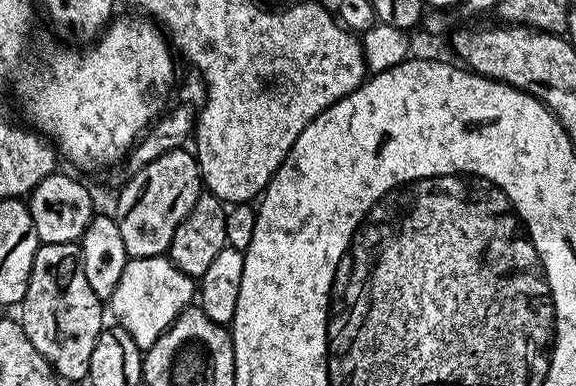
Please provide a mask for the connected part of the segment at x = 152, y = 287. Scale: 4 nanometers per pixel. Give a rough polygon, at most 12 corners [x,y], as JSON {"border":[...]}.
{"border":[[170,256],[133,257],[109,302],[145,351],[197,285]]}

